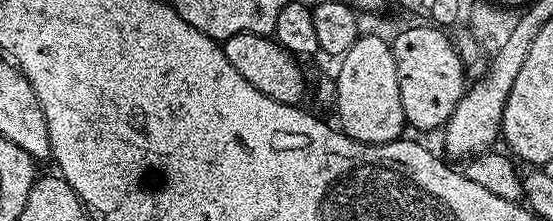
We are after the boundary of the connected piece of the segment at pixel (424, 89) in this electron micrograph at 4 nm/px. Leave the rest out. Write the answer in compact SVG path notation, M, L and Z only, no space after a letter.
M433 25L406 27L392 39L396 77L400 81L400 100L405 122L419 133L445 128L462 92L468 86L468 74L462 65L455 42L447 32Z

